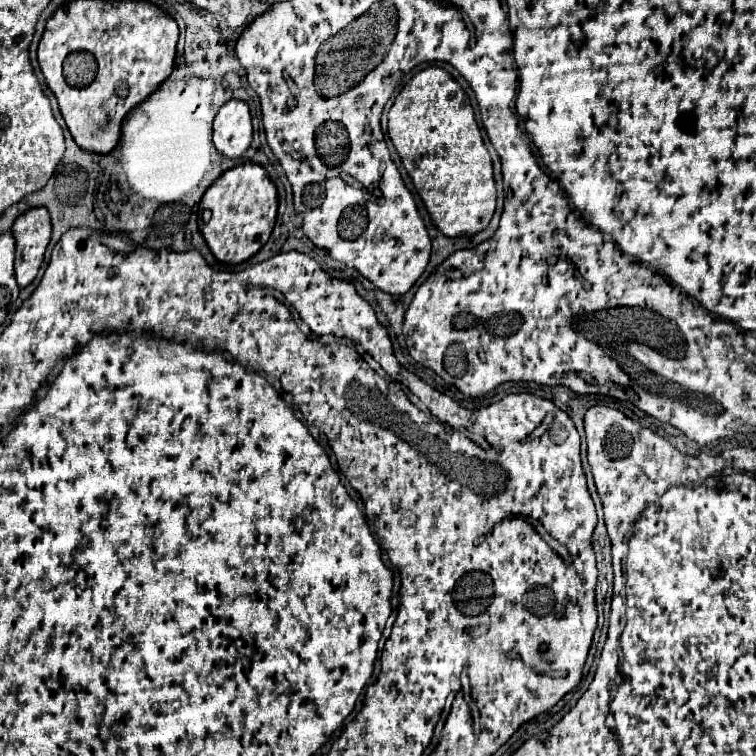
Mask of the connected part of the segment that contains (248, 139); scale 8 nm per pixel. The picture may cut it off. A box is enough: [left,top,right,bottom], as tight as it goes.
[214,100,252,158]

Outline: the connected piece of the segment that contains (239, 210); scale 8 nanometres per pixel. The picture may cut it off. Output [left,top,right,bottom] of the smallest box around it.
[200,162,278,262]

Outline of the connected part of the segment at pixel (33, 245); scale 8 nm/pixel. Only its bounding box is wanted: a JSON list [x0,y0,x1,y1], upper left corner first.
[12,208,52,288]

